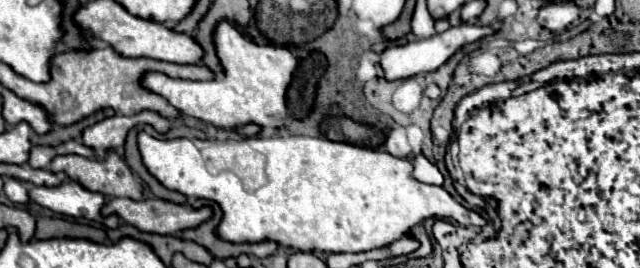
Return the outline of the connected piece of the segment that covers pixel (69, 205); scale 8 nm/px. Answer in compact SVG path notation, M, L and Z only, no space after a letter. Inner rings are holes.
M63 183L59 187L31 187L29 191L31 201L39 203L41 207L51 209L53 213L67 215L67 217L85 217L107 227L115 227L119 219L115 215L101 217L101 207L105 205L105 197L101 193L93 193L83 189L79 183Z

